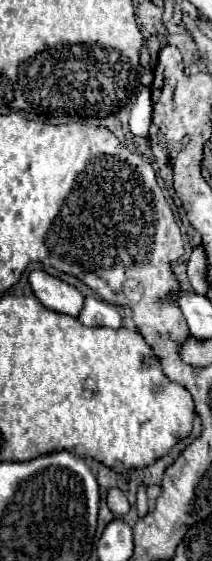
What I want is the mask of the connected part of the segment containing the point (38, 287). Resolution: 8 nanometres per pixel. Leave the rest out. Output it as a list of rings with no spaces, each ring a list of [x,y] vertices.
[[[32,270],[28,282],[34,290],[34,296],[48,310],[70,314],[70,316],[76,316],[82,310],[84,296],[74,286],[62,282],[60,278],[54,278],[44,270]]]

